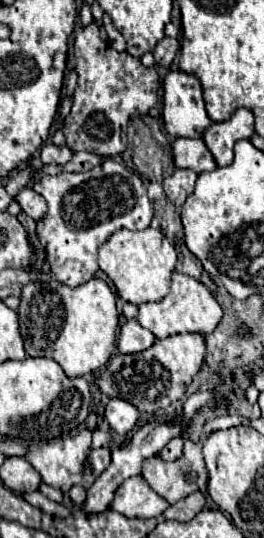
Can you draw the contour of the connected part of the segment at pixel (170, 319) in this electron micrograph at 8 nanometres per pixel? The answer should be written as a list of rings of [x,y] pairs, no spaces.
[[[174,273],[170,293],[160,303],[144,303],[144,305],[140,305],[136,319],[144,329],[152,331],[156,335],[156,339],[166,339],[166,337],[178,335],[178,333],[208,335],[220,323],[222,307],[214,299],[214,295],[198,279],[192,279],[192,277],[182,275],[182,273]]]

